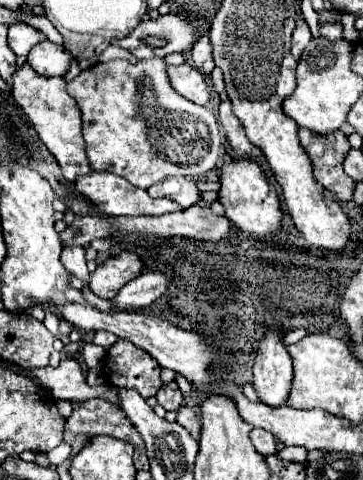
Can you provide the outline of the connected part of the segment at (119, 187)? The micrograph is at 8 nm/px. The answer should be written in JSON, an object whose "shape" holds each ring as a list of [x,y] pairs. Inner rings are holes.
{"shape":[[[90,172],[86,176],[78,176],[76,190],[92,204],[98,212],[106,216],[158,216],[169,212],[184,210],[174,200],[166,198],[150,198],[150,194],[142,188],[132,186],[128,180],[122,180],[122,176],[114,176],[112,172]]]}

